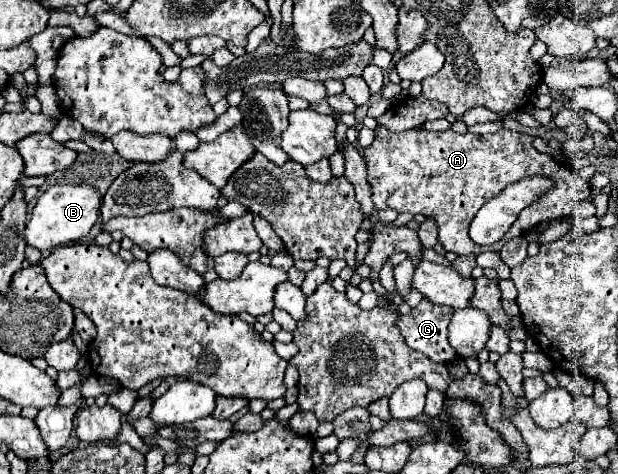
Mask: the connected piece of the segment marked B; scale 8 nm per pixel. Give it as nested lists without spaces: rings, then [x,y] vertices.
[[[50,186],[34,206],[24,230],[28,246],[46,252],[84,238],[96,224],[100,212],[100,194],[92,186]]]

